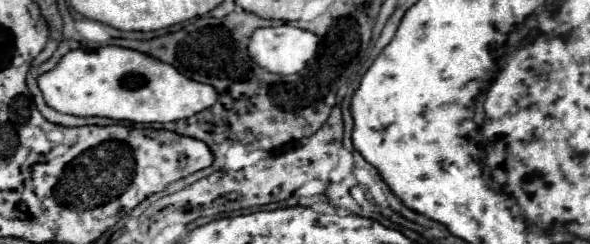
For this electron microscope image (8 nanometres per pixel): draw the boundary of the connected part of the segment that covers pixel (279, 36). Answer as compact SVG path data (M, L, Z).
M280 25L280 27L256 29L250 39L248 53L266 71L280 73L280 75L292 75L292 73L298 73L314 57L316 47L318 47L318 37L314 33L292 27L292 25Z

